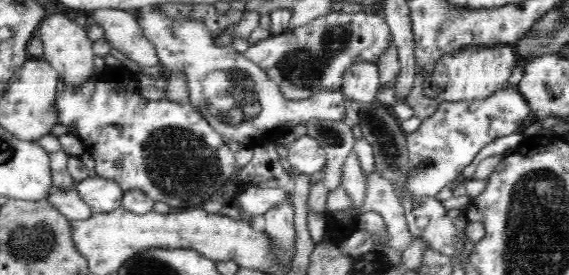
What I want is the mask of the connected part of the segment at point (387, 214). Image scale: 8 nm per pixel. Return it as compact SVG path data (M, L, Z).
M372 169L372 173L366 177L366 185L366 197L364 197L362 207L349 211L349 213L377 211L383 217L387 231L385 245L400 253L406 251L415 239L408 228L403 204L400 203L394 186L386 181L377 169Z

